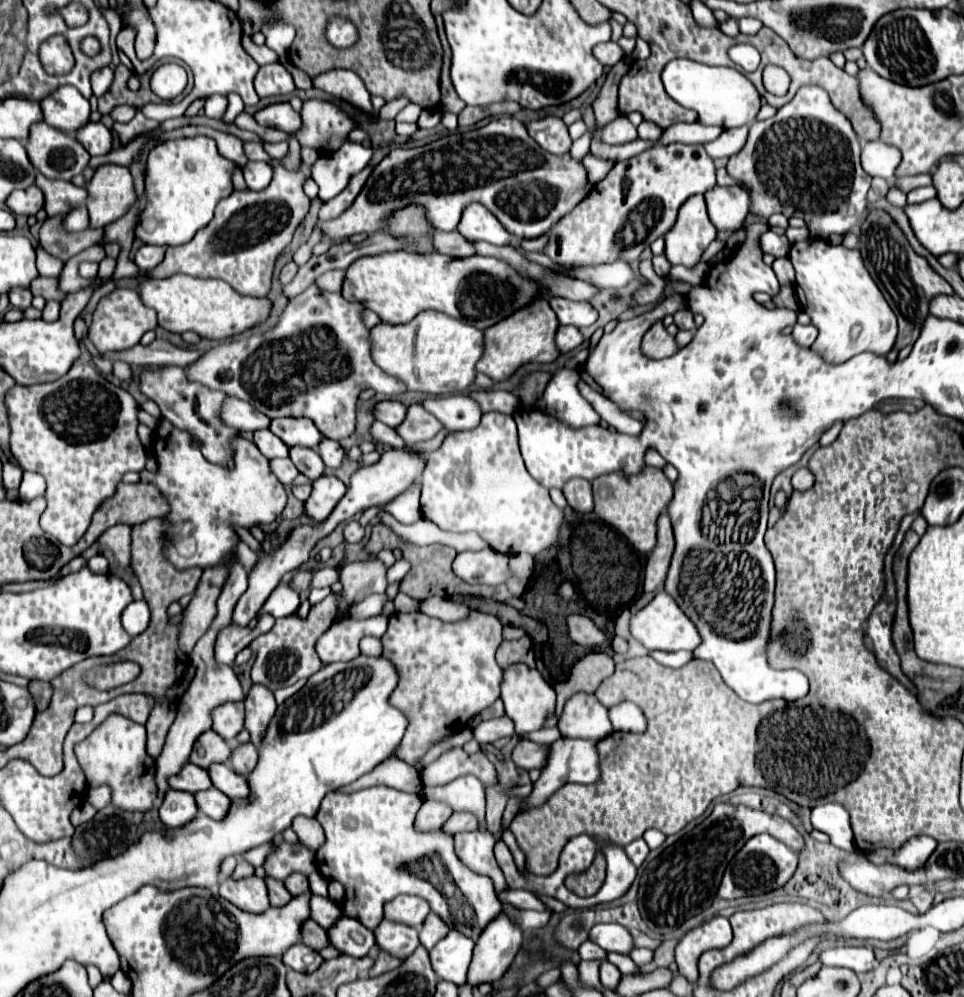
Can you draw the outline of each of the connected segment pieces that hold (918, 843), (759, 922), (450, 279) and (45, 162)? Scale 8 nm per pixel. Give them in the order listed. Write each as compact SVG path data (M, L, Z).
M926 835L911 837L901 849L879 849L877 853L869 853L867 857L873 863L895 863L905 869L919 869L931 857L937 842Z
M779 903L779 905L771 905L771 907L763 907L763 909L755 909L755 911L737 911L735 915L731 915L731 925L733 925L733 941L731 945L727 945L725 949L711 949L707 953L701 955L699 959L699 981L707 981L709 973L713 969L717 969L719 965L723 965L725 961L731 961L733 957L741 955L741 953L749 952L755 945L759 945L761 941L768 938L795 931L801 925L807 923L825 922L825 918L817 909L809 907L809 905L801 905L801 903Z
M411 251L359 257L353 261L353 265L349 265L341 293L349 301L363 303L389 325L409 323L421 311L433 309L465 321L481 331L531 305L535 299L551 297L543 295L539 281L525 277L507 261L495 257L471 255L455 259L439 253L417 255Z
M43 121L31 129L27 153L39 173L43 173L47 179L63 181L71 181L75 175L81 175L91 159L85 147L73 135L53 129Z

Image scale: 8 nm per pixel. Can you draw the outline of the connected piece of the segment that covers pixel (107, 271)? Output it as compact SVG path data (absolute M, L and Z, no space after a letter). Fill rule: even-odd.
M105 257L101 263L99 263L99 273L97 273L97 281L103 283L107 281L109 277L113 277L113 271L115 271L115 261L111 257Z

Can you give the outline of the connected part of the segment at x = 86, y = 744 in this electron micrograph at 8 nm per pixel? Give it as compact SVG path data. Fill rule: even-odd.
M113 715L75 749L79 765L85 769L89 787L109 785L113 789L113 805L125 811L149 811L157 797L157 789L153 789L155 761L149 761L146 740L145 725Z

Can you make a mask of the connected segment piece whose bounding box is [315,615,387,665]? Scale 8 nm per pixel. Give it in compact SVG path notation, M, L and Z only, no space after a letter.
M349 615L333 621L333 625L319 637L315 651L321 663L337 663L351 661L359 655L359 641L367 635L381 637L387 631L387 617L369 617L369 619L353 619Z

